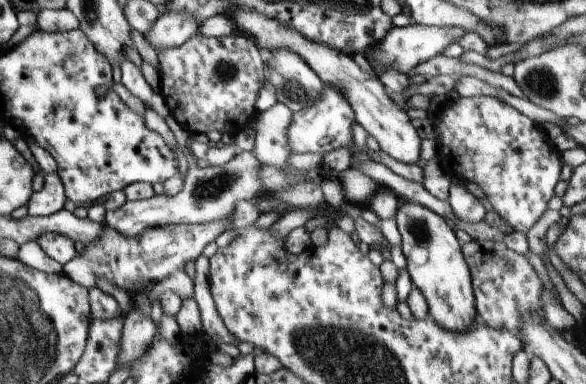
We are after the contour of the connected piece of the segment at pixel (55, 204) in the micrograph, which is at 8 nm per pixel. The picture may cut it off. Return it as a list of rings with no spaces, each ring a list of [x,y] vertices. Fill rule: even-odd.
[[[51,172],[44,176],[45,186],[37,192],[33,191],[27,210],[29,216],[51,216],[63,209],[63,204],[67,200],[65,190],[58,172]]]

